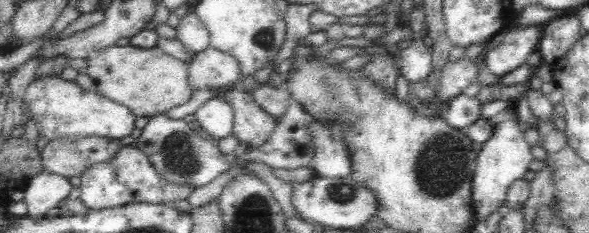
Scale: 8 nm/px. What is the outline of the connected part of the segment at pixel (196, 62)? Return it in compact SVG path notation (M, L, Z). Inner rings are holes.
M211 47L195 53L187 69L190 89L216 90L240 78L239 65L229 54L215 51Z

